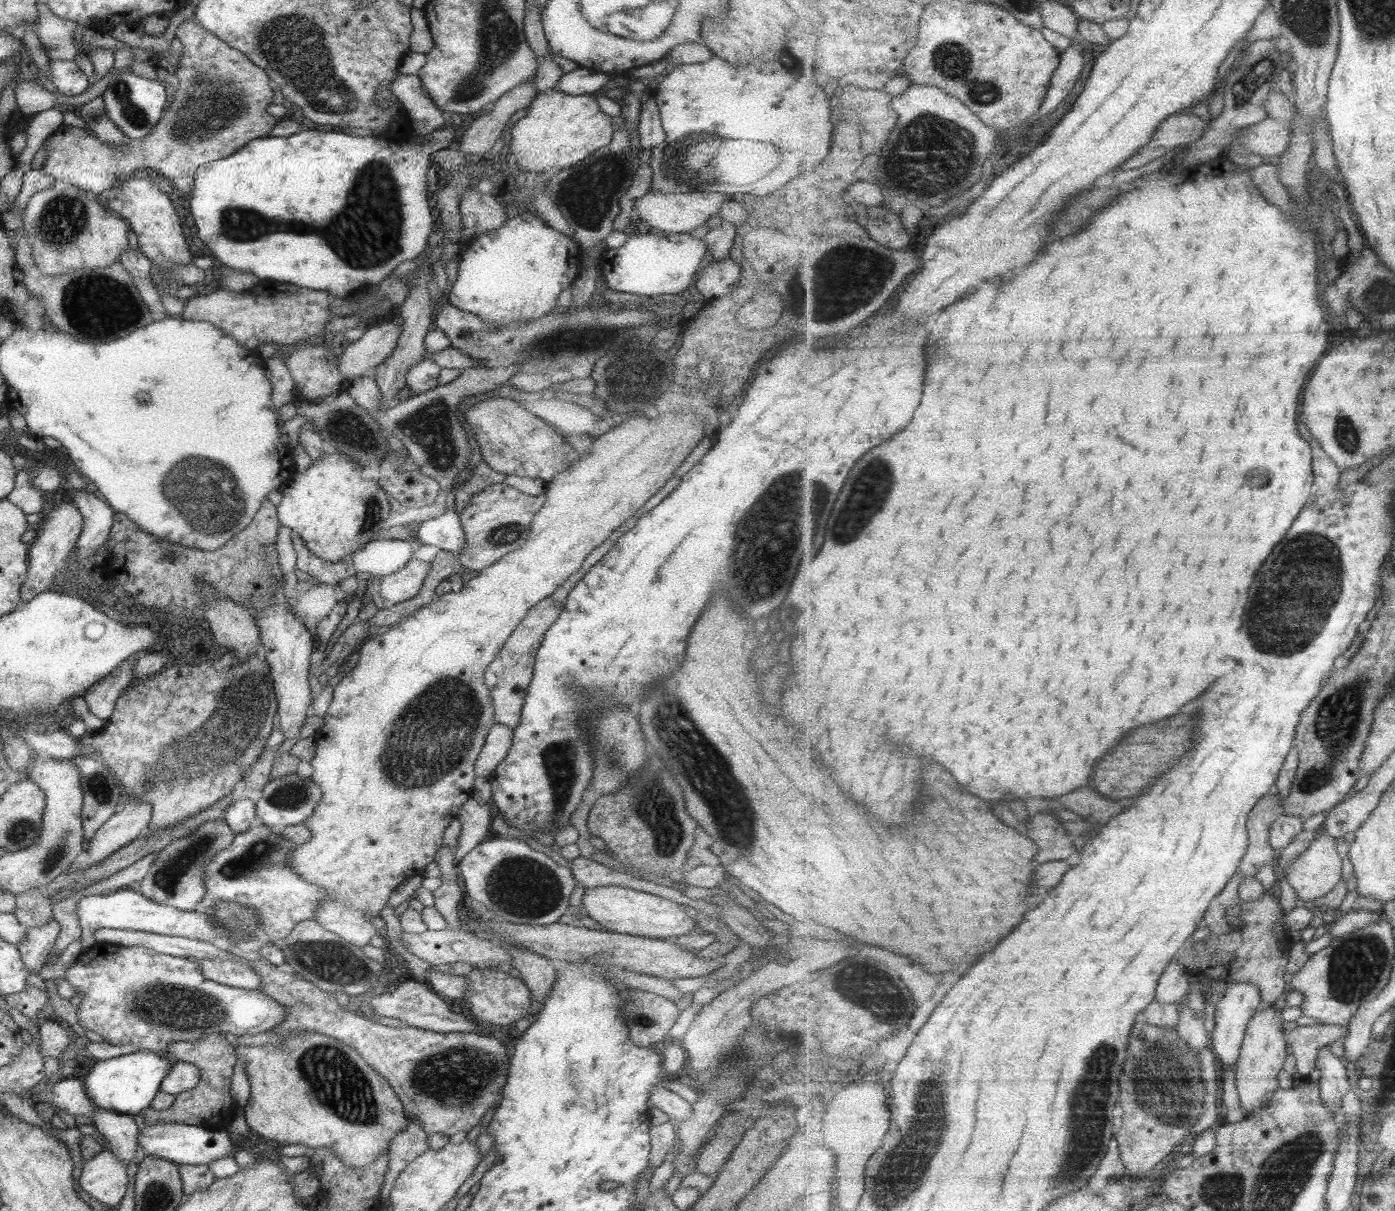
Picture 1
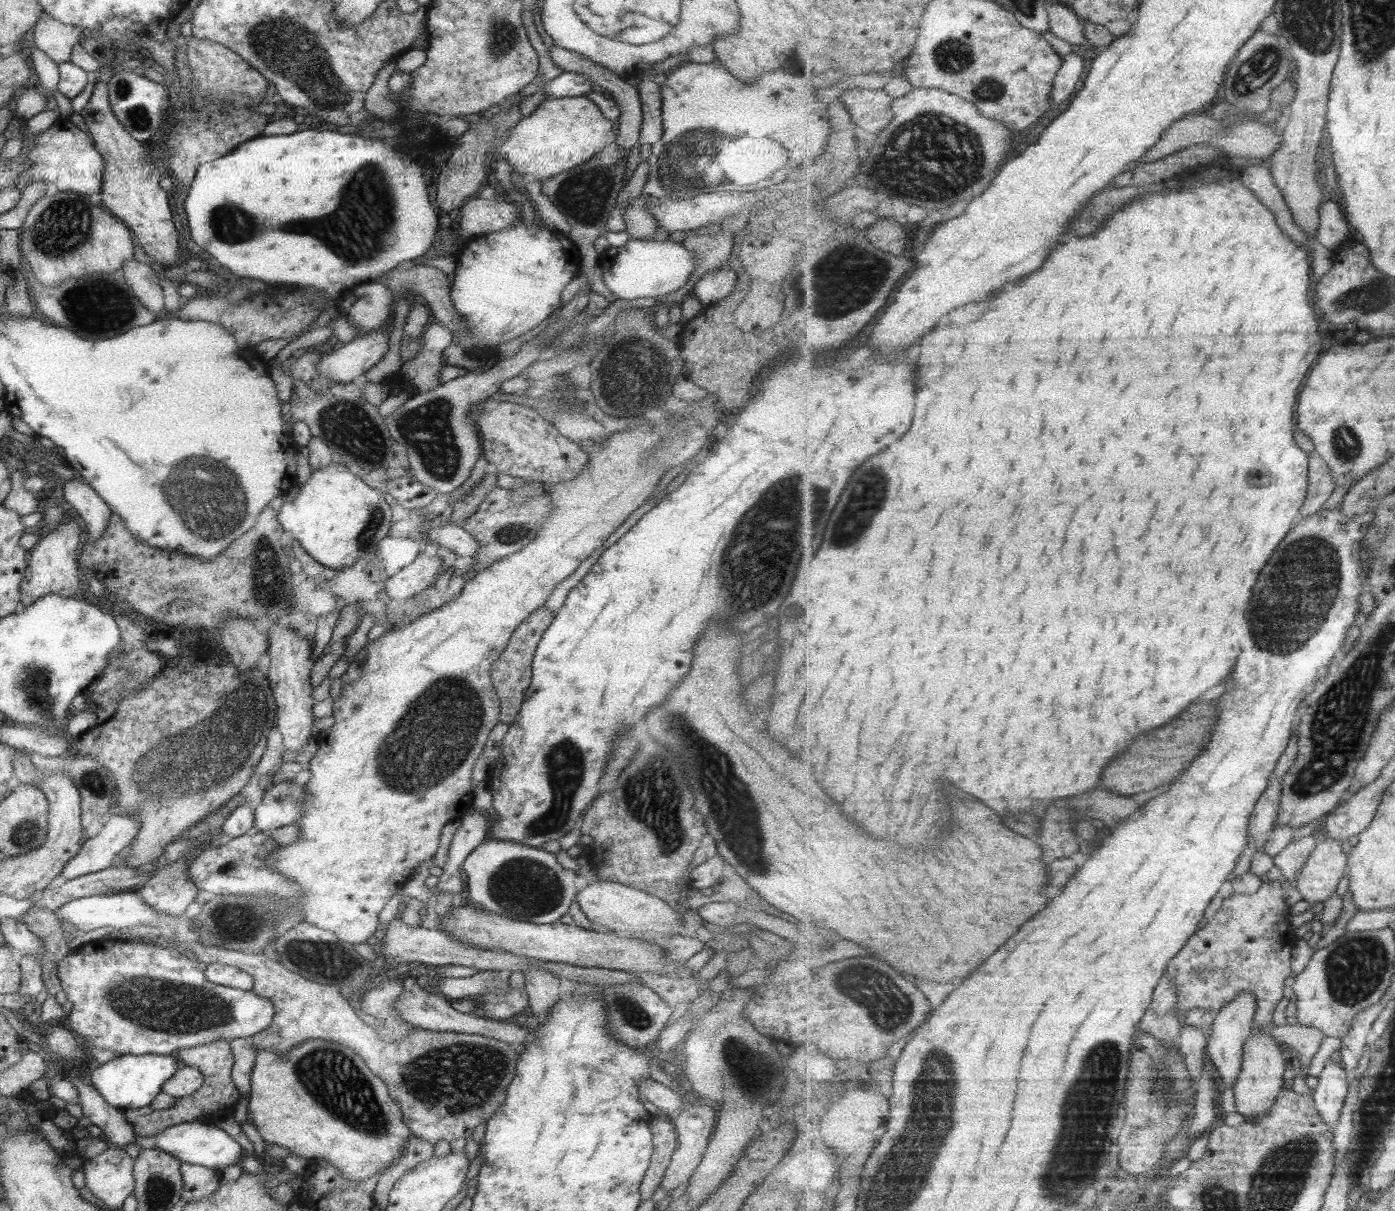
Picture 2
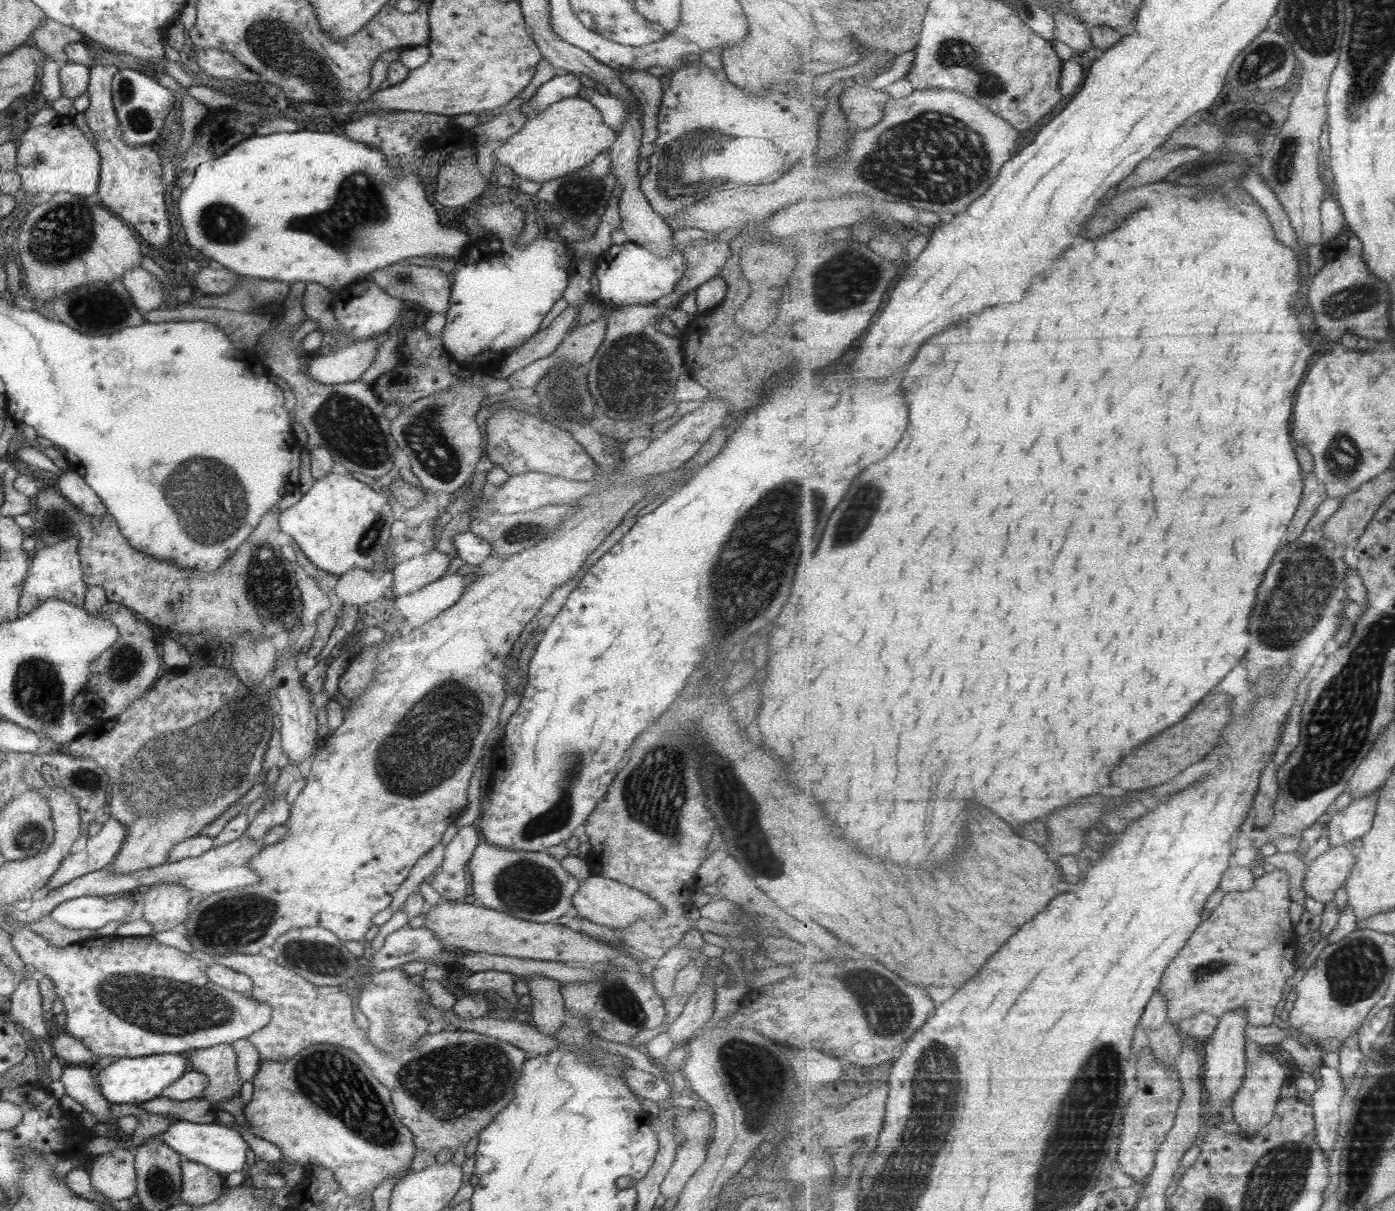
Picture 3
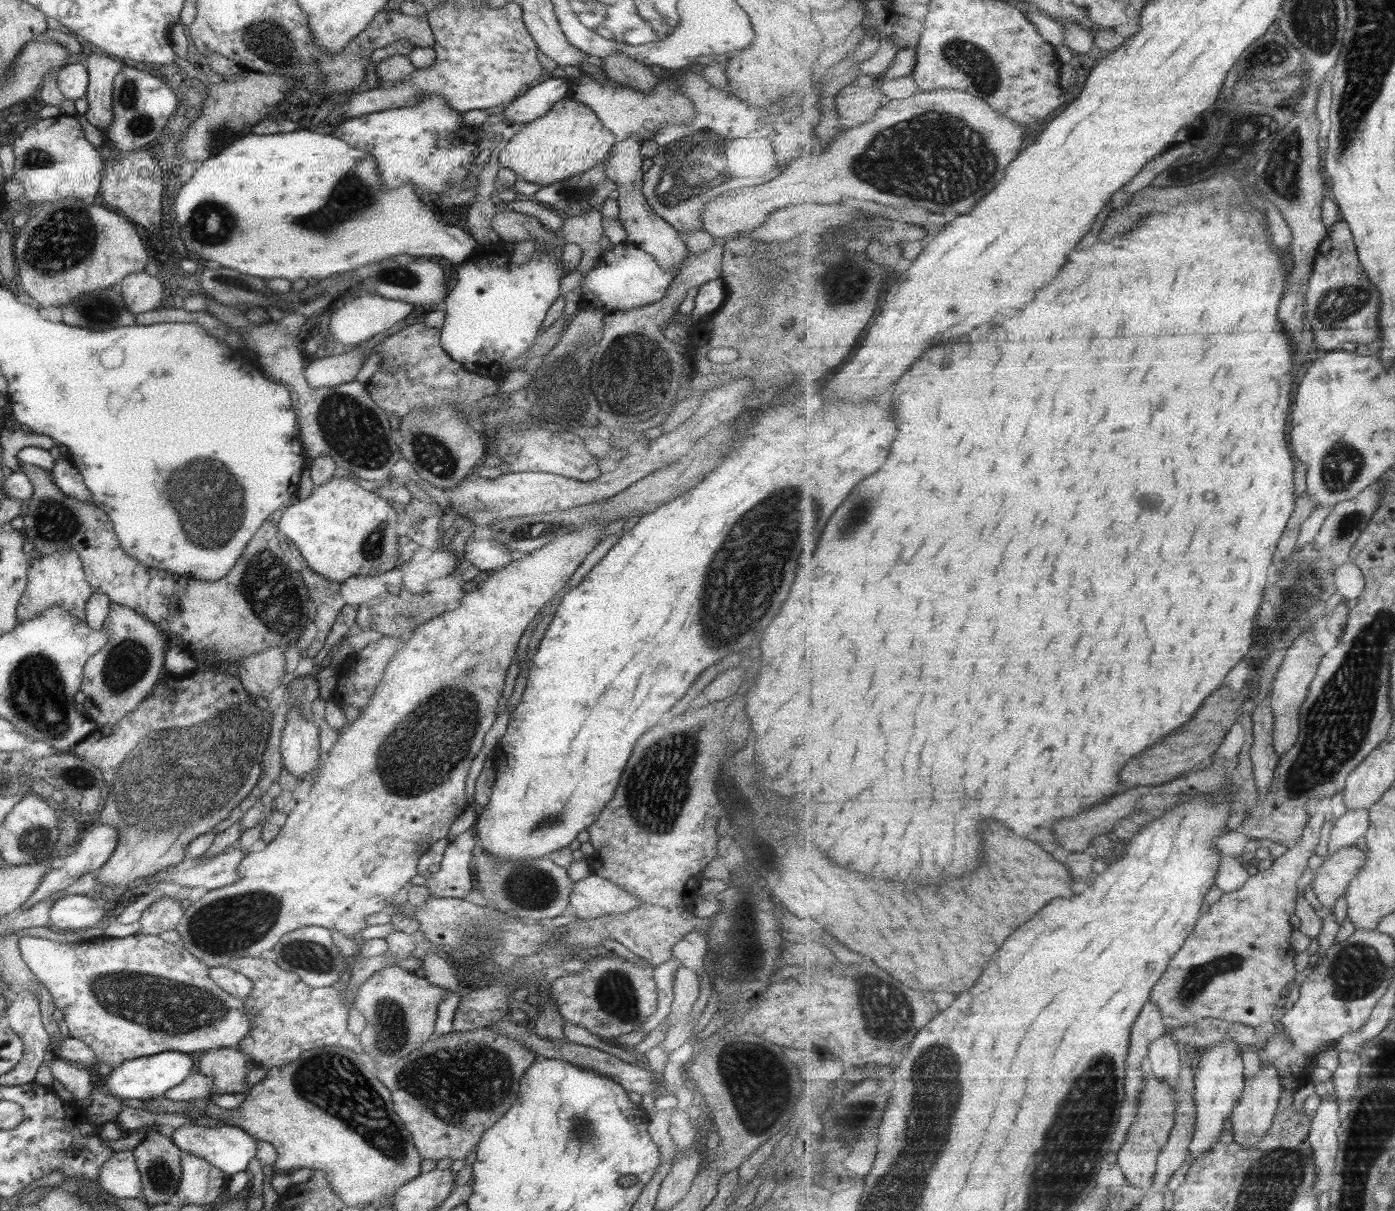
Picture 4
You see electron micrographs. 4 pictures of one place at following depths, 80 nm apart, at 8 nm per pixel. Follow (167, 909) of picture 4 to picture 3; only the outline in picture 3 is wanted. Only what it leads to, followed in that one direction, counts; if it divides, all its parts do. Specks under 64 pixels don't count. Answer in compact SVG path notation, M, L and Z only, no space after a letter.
M158 882L142 889L138 897L143 900L139 915L150 926L151 934L177 926L188 915L189 890L180 884Z

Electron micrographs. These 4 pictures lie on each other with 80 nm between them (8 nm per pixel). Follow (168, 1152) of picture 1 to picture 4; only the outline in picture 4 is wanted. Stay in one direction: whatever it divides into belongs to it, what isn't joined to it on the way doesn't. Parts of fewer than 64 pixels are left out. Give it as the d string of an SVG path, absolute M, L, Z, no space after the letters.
M185 1124L175 1130L168 1130L168 1134L181 1152L190 1152L204 1158L227 1176L245 1170L247 1162L255 1156L257 1150L254 1137L240 1128L229 1125L205 1127Z

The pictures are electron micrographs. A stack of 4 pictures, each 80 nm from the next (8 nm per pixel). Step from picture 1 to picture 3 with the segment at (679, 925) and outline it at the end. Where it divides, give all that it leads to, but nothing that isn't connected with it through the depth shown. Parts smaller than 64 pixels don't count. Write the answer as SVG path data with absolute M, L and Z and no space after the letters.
M591 874L583 884L574 890L572 906L577 914L593 924L608 928L621 929L637 919L656 919L660 915L660 906L642 892L629 888L625 884L599 875Z

